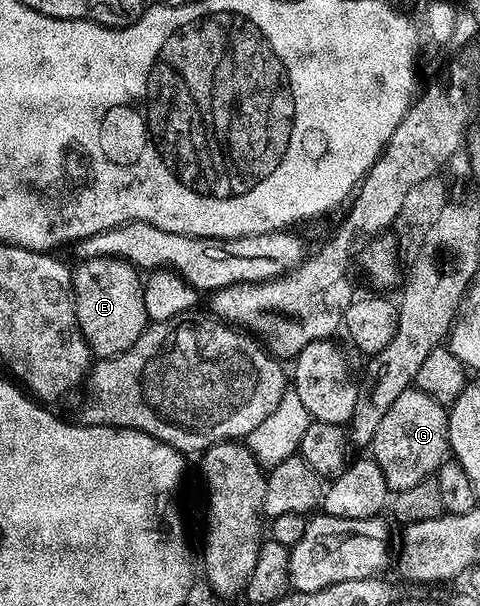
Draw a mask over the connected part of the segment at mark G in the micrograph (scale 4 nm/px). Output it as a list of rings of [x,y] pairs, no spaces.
[[[416,387],[403,391],[403,395],[399,395],[399,399],[391,403],[387,415],[383,415],[383,420],[375,430],[375,439],[371,446],[371,456],[379,463],[383,479],[387,479],[387,487],[394,494],[407,491],[407,487],[415,487],[415,483],[423,483],[427,478],[434,476],[450,453],[449,415],[446,406],[440,405],[435,399],[431,399],[431,395]]]

